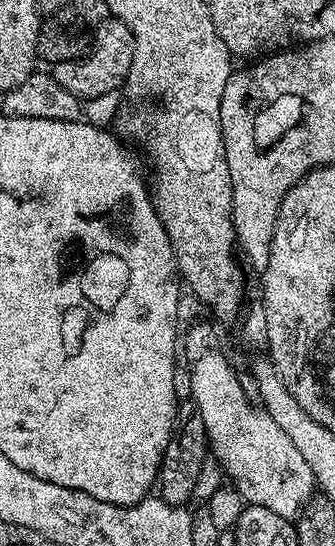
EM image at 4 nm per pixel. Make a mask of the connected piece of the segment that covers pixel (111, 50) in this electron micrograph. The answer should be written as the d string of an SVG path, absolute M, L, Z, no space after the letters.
M110 17L103 21L101 32L94 38L87 57L52 64L51 74L67 93L75 93L77 99L84 101L120 92L120 87L122 90L126 86L131 61L135 61L135 37L123 21Z

